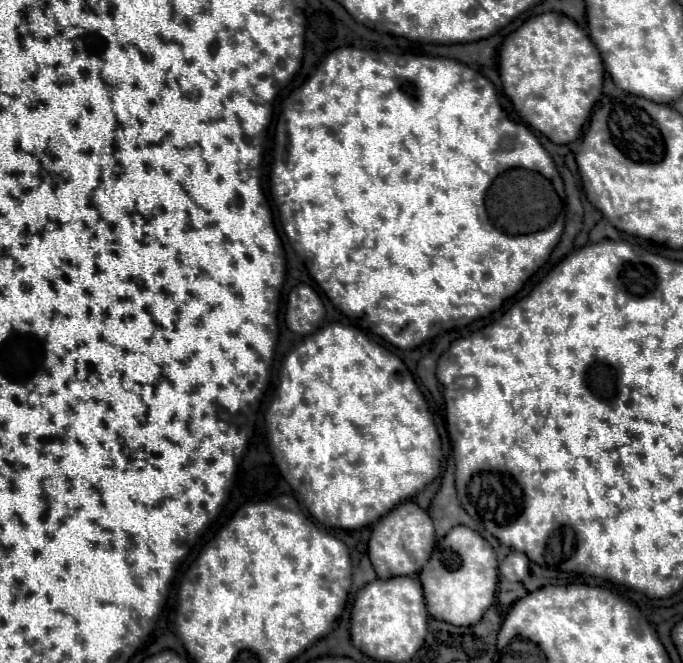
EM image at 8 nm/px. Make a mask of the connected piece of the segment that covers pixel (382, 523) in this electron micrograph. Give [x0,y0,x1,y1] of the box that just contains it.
[368,502,434,578]

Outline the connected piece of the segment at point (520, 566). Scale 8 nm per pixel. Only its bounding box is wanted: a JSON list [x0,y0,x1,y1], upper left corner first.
[499,551,529,581]

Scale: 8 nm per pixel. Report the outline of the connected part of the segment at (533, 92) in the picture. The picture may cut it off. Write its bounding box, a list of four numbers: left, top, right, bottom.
[500,12,604,144]

